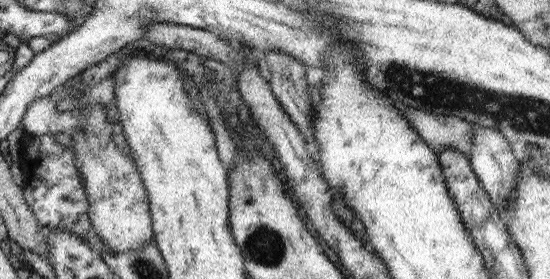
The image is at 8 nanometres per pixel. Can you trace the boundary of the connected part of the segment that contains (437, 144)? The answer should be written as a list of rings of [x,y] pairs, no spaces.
[[[395,102],[395,108],[405,116],[409,126],[417,131],[423,140],[435,153],[444,149],[454,149],[470,156],[472,150],[473,125],[459,117],[438,115],[421,111],[413,107]]]

